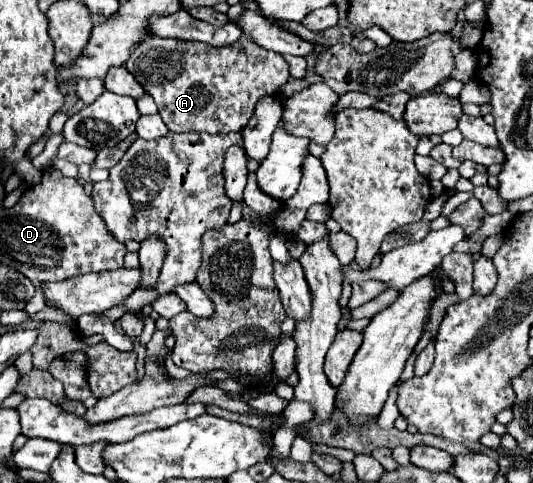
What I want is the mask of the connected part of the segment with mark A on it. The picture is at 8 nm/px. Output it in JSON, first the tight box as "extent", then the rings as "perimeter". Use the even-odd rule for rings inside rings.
{"extent":[124,35,290,133],"perimeter":[[[244,35],[240,41],[236,41],[236,45],[226,47],[212,47],[200,41],[152,37],[132,51],[132,57],[124,63],[124,67],[134,75],[144,91],[154,97],[158,115],[172,133],[186,133],[188,129],[196,129],[198,133],[230,133],[242,129],[252,117],[256,101],[264,95],[276,95],[290,77],[288,63],[282,59],[282,55],[252,45],[252,41],[248,41]]]}

